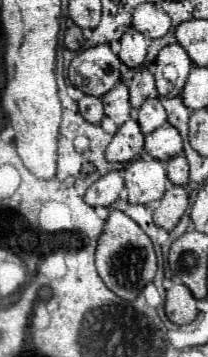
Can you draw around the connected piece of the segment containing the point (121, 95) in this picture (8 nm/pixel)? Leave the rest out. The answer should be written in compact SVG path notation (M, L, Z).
M118 83L114 89L110 89L108 93L104 93L100 99L104 103L106 115L116 125L122 125L130 117L132 109L130 109L130 103L128 103L128 87L124 83Z

